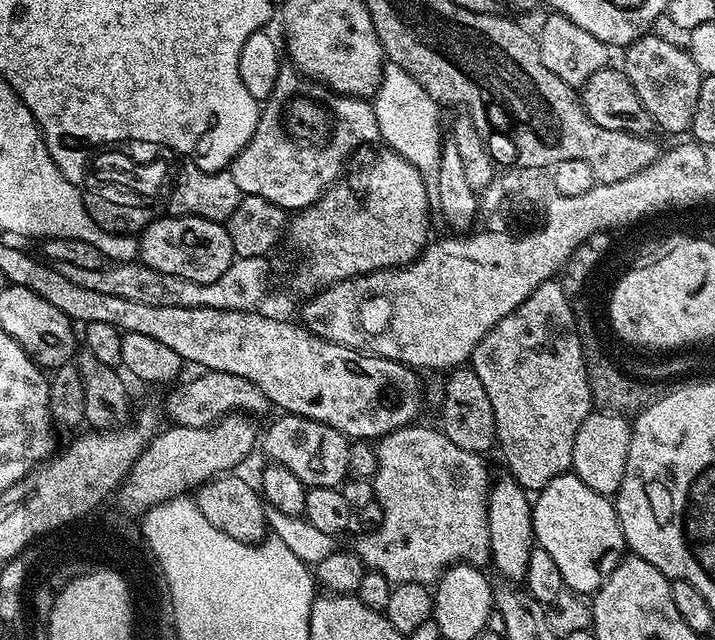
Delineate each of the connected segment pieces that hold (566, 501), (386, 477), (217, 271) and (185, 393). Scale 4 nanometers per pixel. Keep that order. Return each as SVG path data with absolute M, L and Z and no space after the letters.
M575 474L554 478L535 493L532 521L538 547L554 558L554 566L558 566L562 574L564 587L573 592L595 593L626 555L615 503L590 490L590 486Z
M417 422L394 430L381 436L375 445L376 474L370 483L375 499L382 506L382 526L377 532L361 535L361 540L354 545L356 557L364 563L365 569L382 574L394 586L432 586L453 564L484 566L492 558L488 529L490 475L484 465L485 457L454 446L439 427L423 428L422 424Z
M164 214L151 220L138 236L139 263L162 274L170 274L190 282L209 284L222 278L233 259L230 234L227 227L218 220Z
M203 371L198 377L174 389L166 400L166 412L177 427L200 429L222 417L243 412L259 416L269 409L269 402L252 382L226 371Z

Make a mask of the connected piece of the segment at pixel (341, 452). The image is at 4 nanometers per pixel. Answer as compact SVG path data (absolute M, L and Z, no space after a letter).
M287 414L277 415L277 420L273 422L272 425L269 426L268 429L263 429L262 432L262 448L264 444L264 452L263 455L267 457L271 463L281 464L282 466L286 466L286 470L290 470L290 474L294 474L294 478L298 478L304 484L304 487L309 488L340 488L341 485L345 483L346 477L349 475L348 470L348 445L350 443L349 437L344 436L338 430L334 430L334 426L326 426L322 422L314 422L310 418L302 418L301 416L289 416Z

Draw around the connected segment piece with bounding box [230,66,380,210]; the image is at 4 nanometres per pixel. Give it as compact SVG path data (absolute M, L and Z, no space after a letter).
M284 66L281 67L268 100L263 101L258 126L250 142L246 142L243 150L233 158L230 171L243 195L266 198L266 202L274 202L274 206L285 210L309 208L335 185L332 183L339 178L340 167L347 162L348 155L355 148L377 143L379 140L378 118L374 118L374 110L367 99L338 96L325 84L303 76L291 66Z

